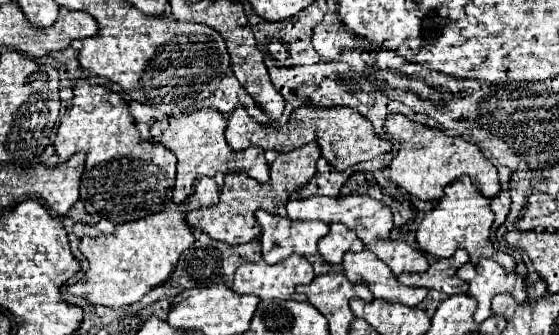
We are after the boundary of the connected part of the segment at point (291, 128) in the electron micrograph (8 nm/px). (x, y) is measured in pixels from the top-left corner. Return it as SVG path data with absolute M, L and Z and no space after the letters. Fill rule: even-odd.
M236 106L228 126L226 126L226 142L232 146L232 150L246 150L248 146L260 146L262 150L276 150L276 152L290 152L298 146L304 146L306 142L316 140L320 144L322 156L328 160L328 164L336 170L346 170L358 162L372 160L380 154L386 154L392 150L392 144L386 140L380 140L368 120L360 116L352 108L318 108L318 106L300 106L290 114L290 120L280 126L262 126L250 116L246 116L246 110L242 106Z

